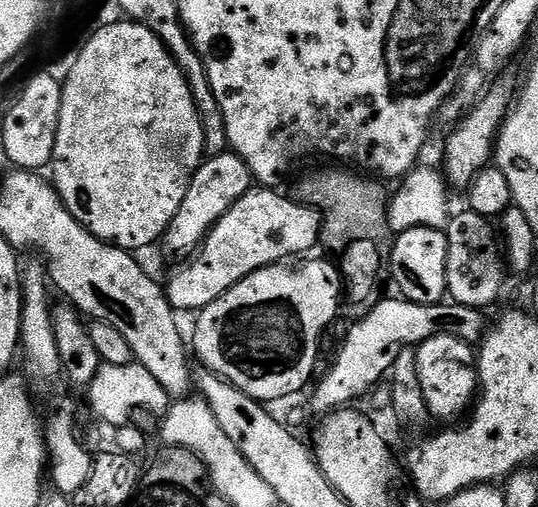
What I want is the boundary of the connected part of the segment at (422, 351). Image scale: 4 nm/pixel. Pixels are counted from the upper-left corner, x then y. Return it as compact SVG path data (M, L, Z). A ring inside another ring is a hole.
M441 333L422 342L416 350L420 387L423 388L429 416L446 421L442 423L453 422L450 421L453 417L461 418L473 406L480 389L475 346L471 342Z

